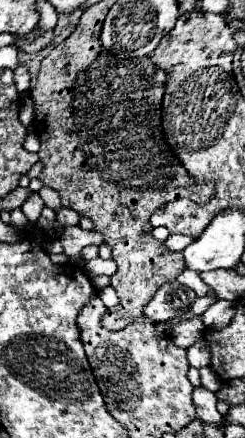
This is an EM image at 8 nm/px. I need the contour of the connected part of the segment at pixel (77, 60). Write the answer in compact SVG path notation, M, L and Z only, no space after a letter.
M79 22L75 32L53 48L53 52L41 62L37 84L31 90L35 106L33 128L41 138L39 158L43 162L43 170L39 180L59 192L65 208L75 210L79 216L85 216L95 224L95 230L103 234L105 244L113 250L113 260L117 262L111 286L119 296L119 304L103 316L103 326L107 330L121 330L131 324L135 316L143 314L143 306L155 296L155 290L159 290L165 282L177 280L177 276L185 270L183 252L173 252L151 236L151 214L179 196L187 196L197 204L207 204L215 196L215 184L195 180L179 162L173 148L165 142L161 126L165 84L167 72L153 64L149 56L111 58L111 54L107 54L103 44L95 42L95 38L87 38L87 42L83 42L83 22Z

